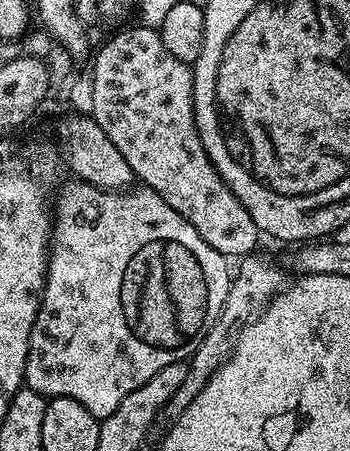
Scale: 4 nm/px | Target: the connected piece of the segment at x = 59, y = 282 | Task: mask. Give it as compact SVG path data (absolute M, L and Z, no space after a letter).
M71 180L60 190L60 195L54 198L54 221L52 224L52 241L48 248L48 275L44 277L44 295L40 298L40 311L36 317L34 328L30 332L30 348L26 356L24 369L24 386L27 389L49 398L69 398L78 400L86 412L101 420L109 418L116 411L118 404L134 392L134 388L142 388L154 372L166 368L166 364L183 362L191 358L192 353L206 340L206 332L214 328L214 320L222 312L222 304L226 300L226 292L230 281L229 259L220 254L194 228L158 196L158 192L147 188L129 188L123 192L103 190L79 180Z

